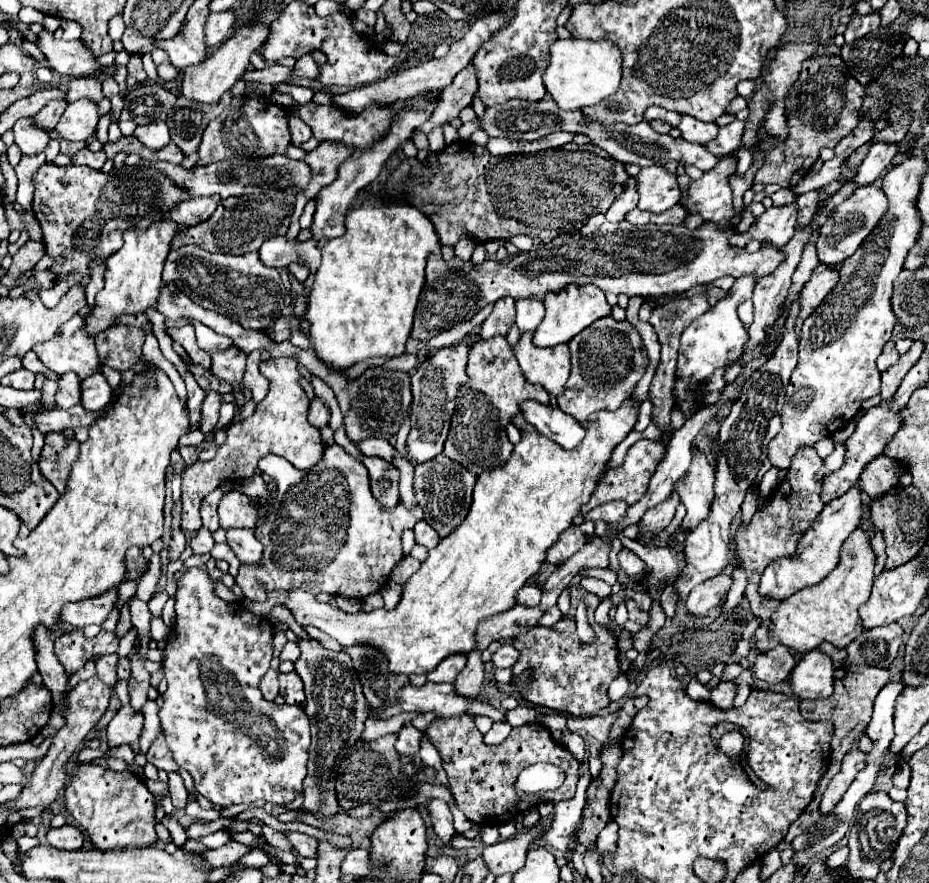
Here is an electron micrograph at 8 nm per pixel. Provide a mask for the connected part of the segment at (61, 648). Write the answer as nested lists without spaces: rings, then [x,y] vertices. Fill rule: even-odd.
[[[71,631],[55,639],[55,655],[65,667],[67,675],[79,671],[87,661],[117,651],[117,637],[111,631],[101,631],[97,637],[87,639],[83,631]]]

